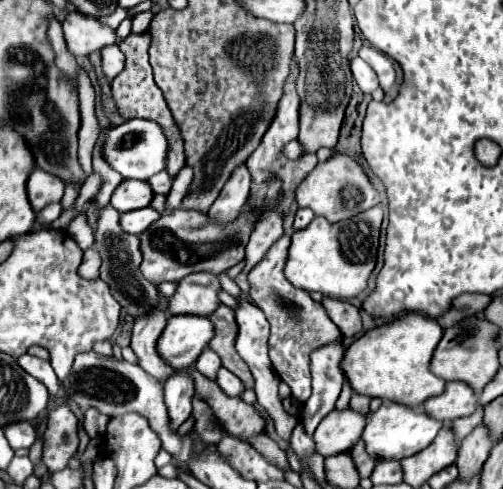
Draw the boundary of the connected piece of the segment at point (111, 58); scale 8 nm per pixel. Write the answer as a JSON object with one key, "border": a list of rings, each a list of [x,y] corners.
{"border":[[[115,43],[109,45],[109,47],[105,47],[101,51],[101,55],[103,55],[103,71],[105,71],[107,79],[113,79],[115,75],[119,75],[123,71],[123,67],[125,67],[125,55],[121,53],[121,49]]]}

